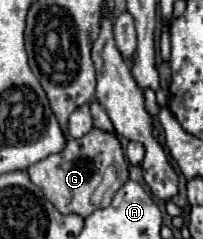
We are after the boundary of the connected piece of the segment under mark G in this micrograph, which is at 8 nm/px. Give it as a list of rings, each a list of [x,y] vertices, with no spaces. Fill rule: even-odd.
[[[97,127],[91,129],[85,137],[69,139],[61,153],[55,153],[55,155],[49,155],[49,157],[37,161],[35,165],[31,165],[27,169],[27,173],[29,173],[31,181],[45,193],[45,197],[55,205],[55,209],[59,213],[63,213],[63,215],[75,213],[83,219],[89,217],[89,213],[93,213],[97,209],[109,207],[117,189],[121,189],[121,185],[125,185],[125,181],[129,181],[127,161],[125,161],[119,139],[115,137],[113,131],[103,131]],[[107,167],[115,167],[117,179],[107,187],[101,201],[95,205],[93,195],[95,195],[97,187],[103,183],[103,175],[105,175]]]

